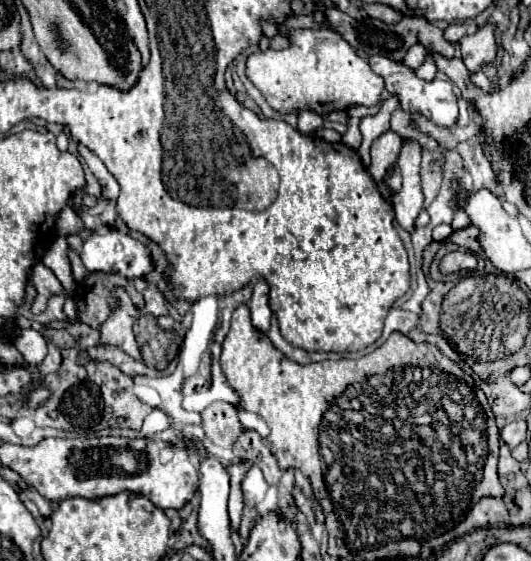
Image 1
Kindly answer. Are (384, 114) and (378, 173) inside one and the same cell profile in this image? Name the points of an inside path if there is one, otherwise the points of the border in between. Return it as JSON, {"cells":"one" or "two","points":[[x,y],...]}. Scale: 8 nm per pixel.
{"cells":"two","points":[[368,167],[371,165],[370,149],[373,145],[373,142],[375,140],[378,140],[378,138],[381,135],[389,131],[390,129]]}

